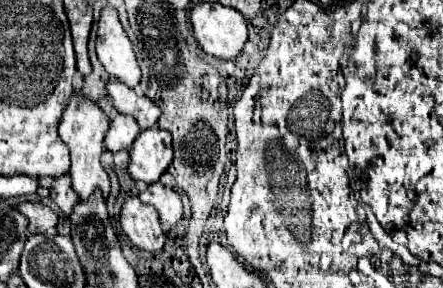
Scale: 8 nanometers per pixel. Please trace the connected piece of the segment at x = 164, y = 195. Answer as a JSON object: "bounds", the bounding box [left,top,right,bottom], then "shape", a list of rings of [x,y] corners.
{"bounds":[138,182,182,232],"shape":[[[160,182],[150,184],[144,192],[138,194],[138,198],[146,204],[152,204],[158,214],[160,214],[160,222],[162,228],[168,232],[180,218],[182,218],[182,200],[180,194],[172,188],[166,188]]]}

